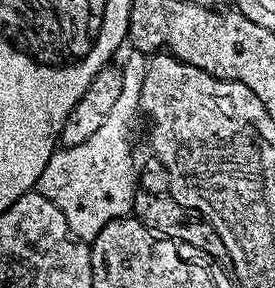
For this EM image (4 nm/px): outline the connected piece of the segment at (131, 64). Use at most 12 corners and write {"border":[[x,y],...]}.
{"border":[[147,65],[83,144],[53,151],[39,183],[73,235],[99,236],[133,209],[133,121]]}

